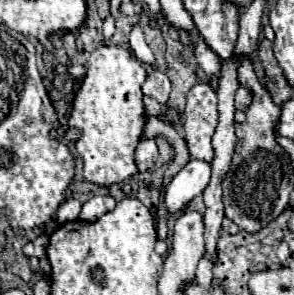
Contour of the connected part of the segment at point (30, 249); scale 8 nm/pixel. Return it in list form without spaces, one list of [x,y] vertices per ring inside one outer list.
[[[45,235],[38,236],[33,241],[27,243],[24,247],[23,252],[27,257],[36,257],[41,259],[46,256],[47,244],[49,238]]]

